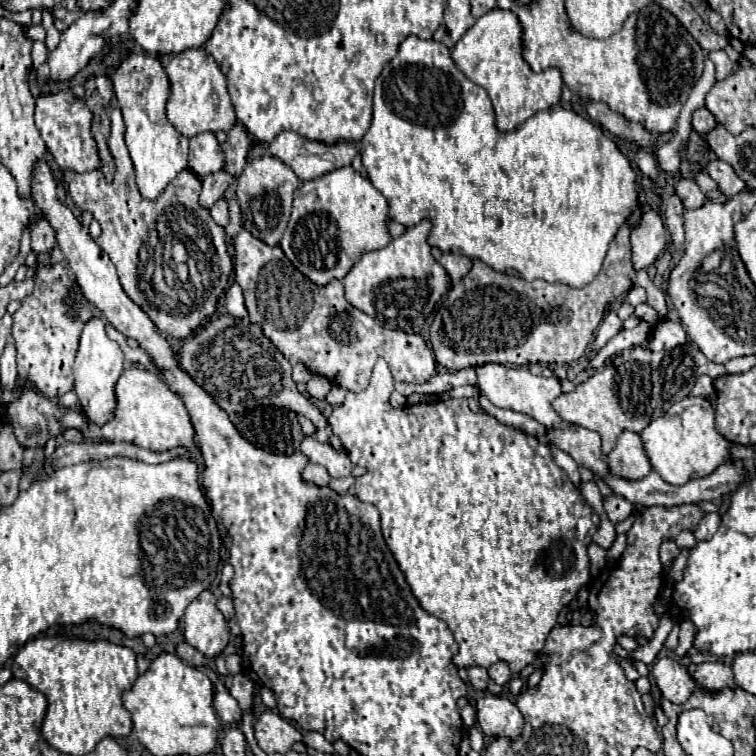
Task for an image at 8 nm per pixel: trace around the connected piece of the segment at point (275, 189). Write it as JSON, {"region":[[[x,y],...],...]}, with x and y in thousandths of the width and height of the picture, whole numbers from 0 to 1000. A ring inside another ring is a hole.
{"region":[[[348,205],[329,213],[321,229],[313,234],[313,261],[321,284],[321,300],[353,324],[369,324],[385,287],[388,255],[396,250],[396,245],[398,239],[388,224],[361,205]]]}

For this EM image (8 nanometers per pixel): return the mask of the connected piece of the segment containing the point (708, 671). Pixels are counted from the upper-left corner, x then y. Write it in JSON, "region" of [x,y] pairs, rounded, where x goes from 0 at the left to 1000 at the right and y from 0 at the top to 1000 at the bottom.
{"region":[[[956,877],[911,880],[911,890],[925,903],[925,909],[938,911],[938,914],[948,914],[948,911],[959,911],[959,909],[967,909],[967,911],[975,909],[970,901],[967,885]]]}

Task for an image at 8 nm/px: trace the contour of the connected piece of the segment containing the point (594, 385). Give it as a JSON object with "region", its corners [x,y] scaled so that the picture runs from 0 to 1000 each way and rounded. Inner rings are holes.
{"region":[[[837,459],[811,472],[811,483],[800,483],[798,491],[782,496],[774,507],[766,507],[758,517],[742,520],[731,530],[731,541],[750,557],[782,570],[790,570],[798,581],[798,602],[813,591],[813,581],[821,570],[832,567],[848,573],[864,552],[877,546],[882,499],[874,488],[880,467],[864,467],[853,459]]]}

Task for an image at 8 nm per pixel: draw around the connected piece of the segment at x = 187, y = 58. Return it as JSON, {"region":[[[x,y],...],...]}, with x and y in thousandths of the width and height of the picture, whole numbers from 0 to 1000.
{"region":[[[245,65],[218,86],[218,94],[226,104],[221,155],[245,181],[258,181],[271,173],[303,173],[313,163],[300,120],[300,102],[271,65]]]}

